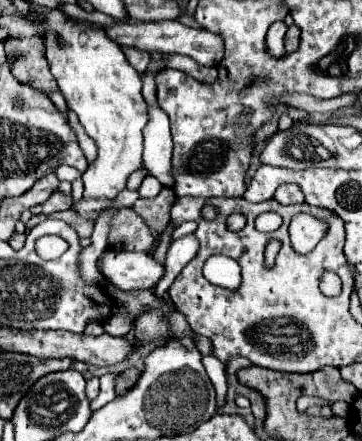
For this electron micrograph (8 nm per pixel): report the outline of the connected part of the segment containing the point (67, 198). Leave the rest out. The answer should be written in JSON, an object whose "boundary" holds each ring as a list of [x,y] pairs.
{"boundary":[[[56,192],[50,200],[46,200],[44,204],[38,204],[38,206],[34,206],[30,212],[34,214],[34,216],[40,216],[40,214],[52,214],[52,212],[56,212],[56,210],[68,210],[70,206],[72,206],[72,194],[64,194],[64,192]]]}

